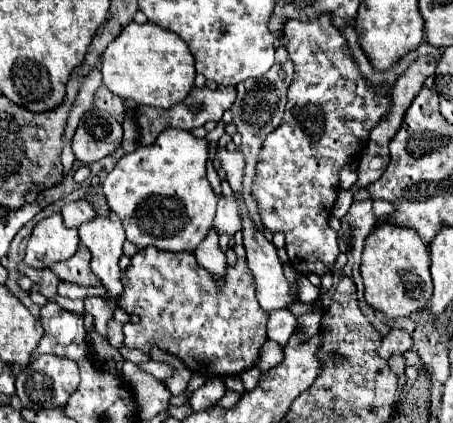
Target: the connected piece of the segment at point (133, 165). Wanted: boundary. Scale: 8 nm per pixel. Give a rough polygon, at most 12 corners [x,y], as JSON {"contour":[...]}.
{"contour":[[165,130],[103,182],[129,242],[193,252],[213,226],[205,138]]}

